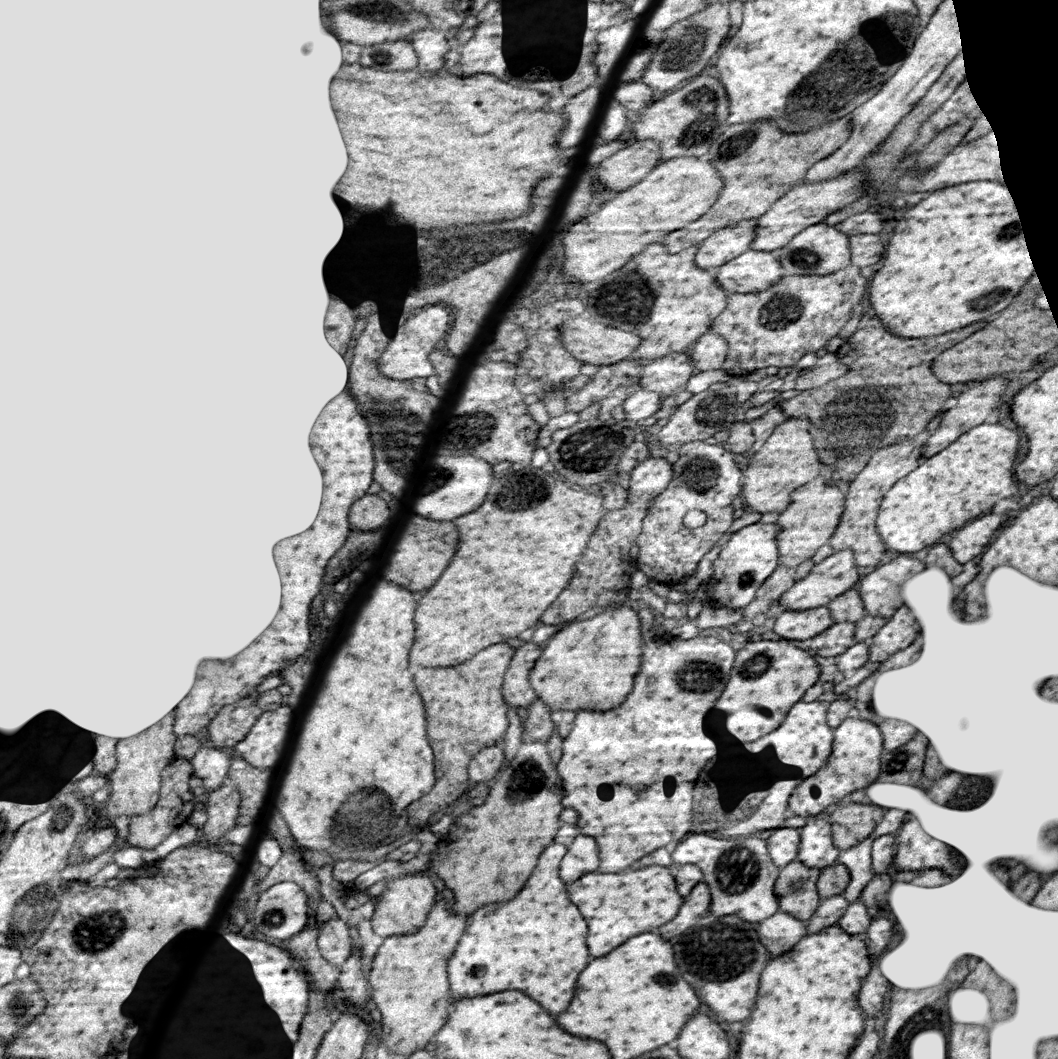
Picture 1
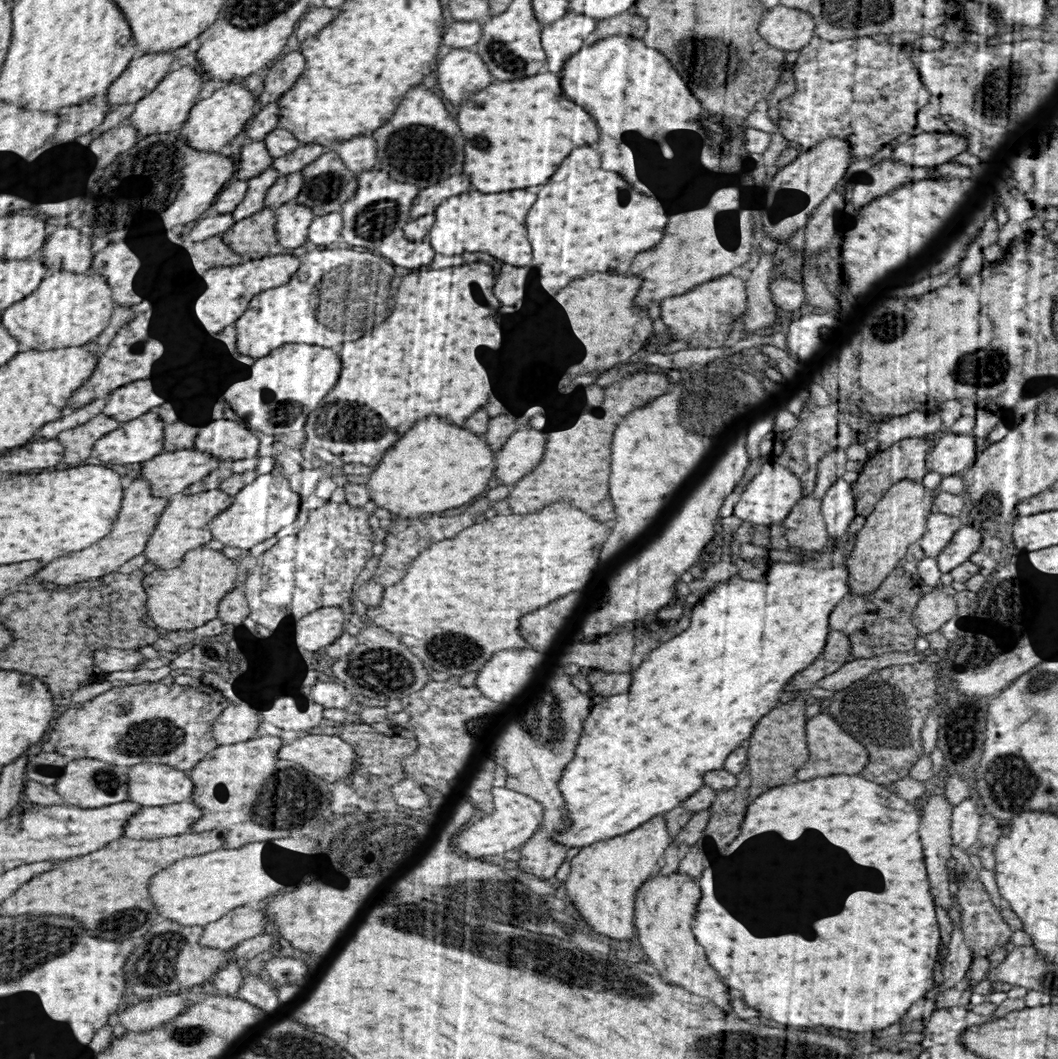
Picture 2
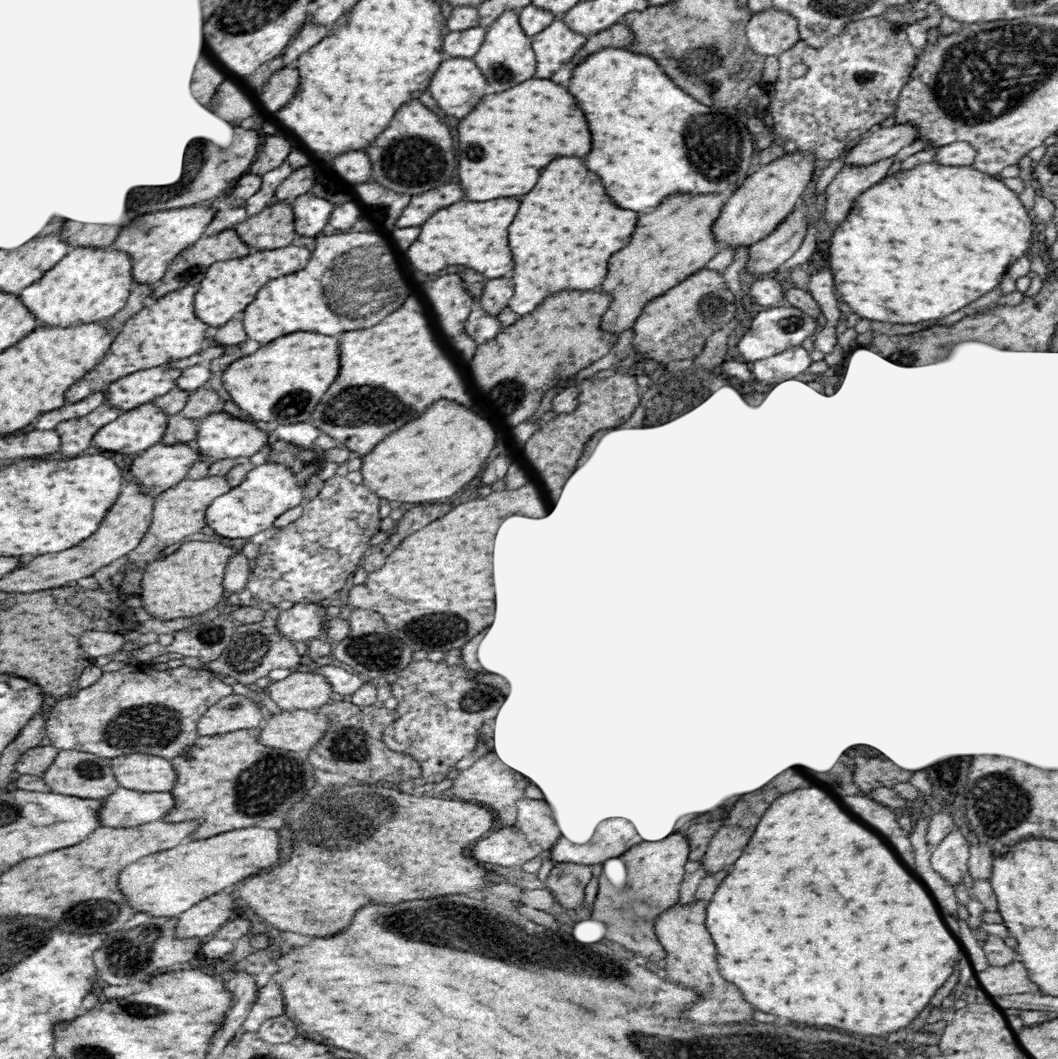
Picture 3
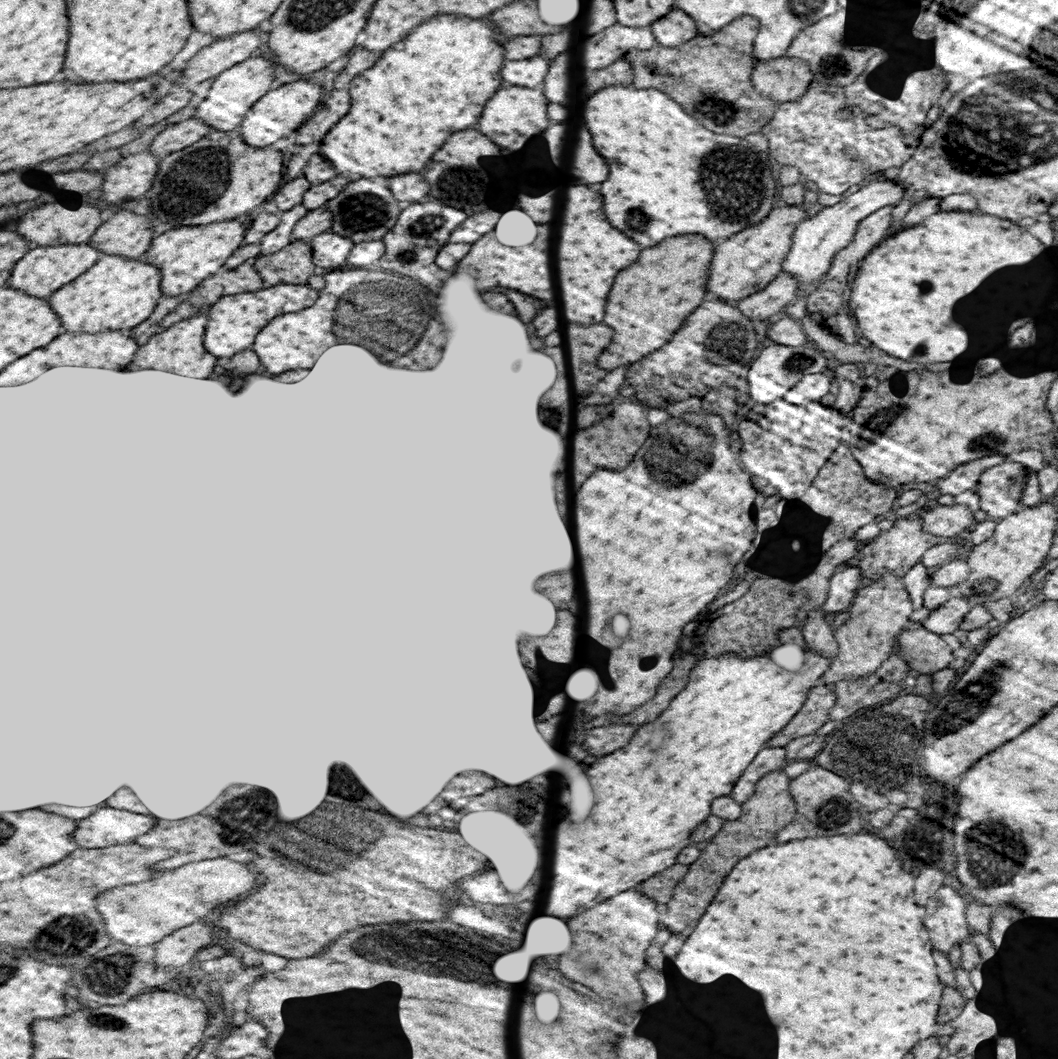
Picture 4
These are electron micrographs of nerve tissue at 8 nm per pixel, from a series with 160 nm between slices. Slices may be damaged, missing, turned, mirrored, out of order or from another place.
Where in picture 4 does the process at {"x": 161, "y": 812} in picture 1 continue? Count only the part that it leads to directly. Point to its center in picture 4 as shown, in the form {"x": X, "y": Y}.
{"x": 899, "y": 549}

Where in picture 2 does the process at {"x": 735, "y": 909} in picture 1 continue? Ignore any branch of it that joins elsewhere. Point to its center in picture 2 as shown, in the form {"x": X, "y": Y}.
{"x": 372, "y": 220}

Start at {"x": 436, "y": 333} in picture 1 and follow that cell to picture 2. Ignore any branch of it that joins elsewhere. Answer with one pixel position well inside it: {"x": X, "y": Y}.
{"x": 516, "y": 817}

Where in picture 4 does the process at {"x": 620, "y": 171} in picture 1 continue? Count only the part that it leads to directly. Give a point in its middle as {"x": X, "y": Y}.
{"x": 175, "y": 951}

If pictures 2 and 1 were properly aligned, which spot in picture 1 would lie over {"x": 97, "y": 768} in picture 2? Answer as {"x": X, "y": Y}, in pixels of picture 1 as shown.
{"x": 823, "y": 263}

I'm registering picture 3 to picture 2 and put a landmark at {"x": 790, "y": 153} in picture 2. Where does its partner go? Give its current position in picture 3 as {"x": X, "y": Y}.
{"x": 771, "y": 145}

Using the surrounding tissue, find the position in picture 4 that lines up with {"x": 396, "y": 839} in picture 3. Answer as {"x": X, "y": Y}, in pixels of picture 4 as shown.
{"x": 399, "y": 872}

